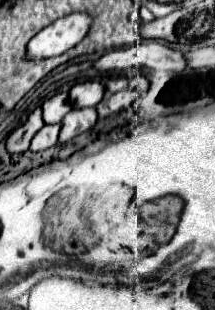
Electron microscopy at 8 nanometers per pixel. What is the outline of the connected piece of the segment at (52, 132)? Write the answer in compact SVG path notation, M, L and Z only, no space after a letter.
M45 125L31 141L31 151L33 153L39 153L39 151L45 151L49 147L55 147L57 145L57 137L59 137L59 131L61 131L61 125Z

